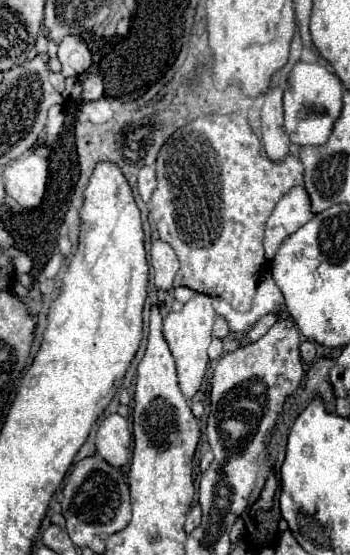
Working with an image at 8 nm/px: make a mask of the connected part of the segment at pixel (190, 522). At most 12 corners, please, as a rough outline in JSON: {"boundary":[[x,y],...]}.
{"boundary":[[199,504],[191,508],[187,516],[185,532],[189,534],[199,526],[201,508]]}

